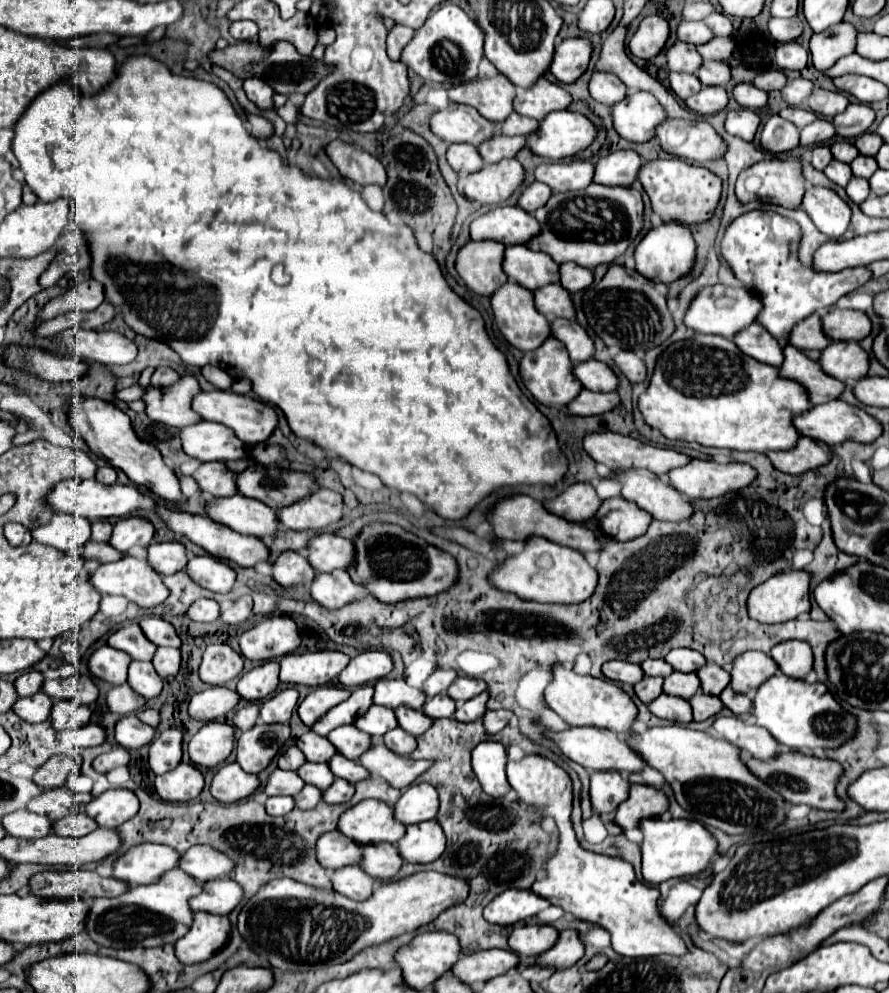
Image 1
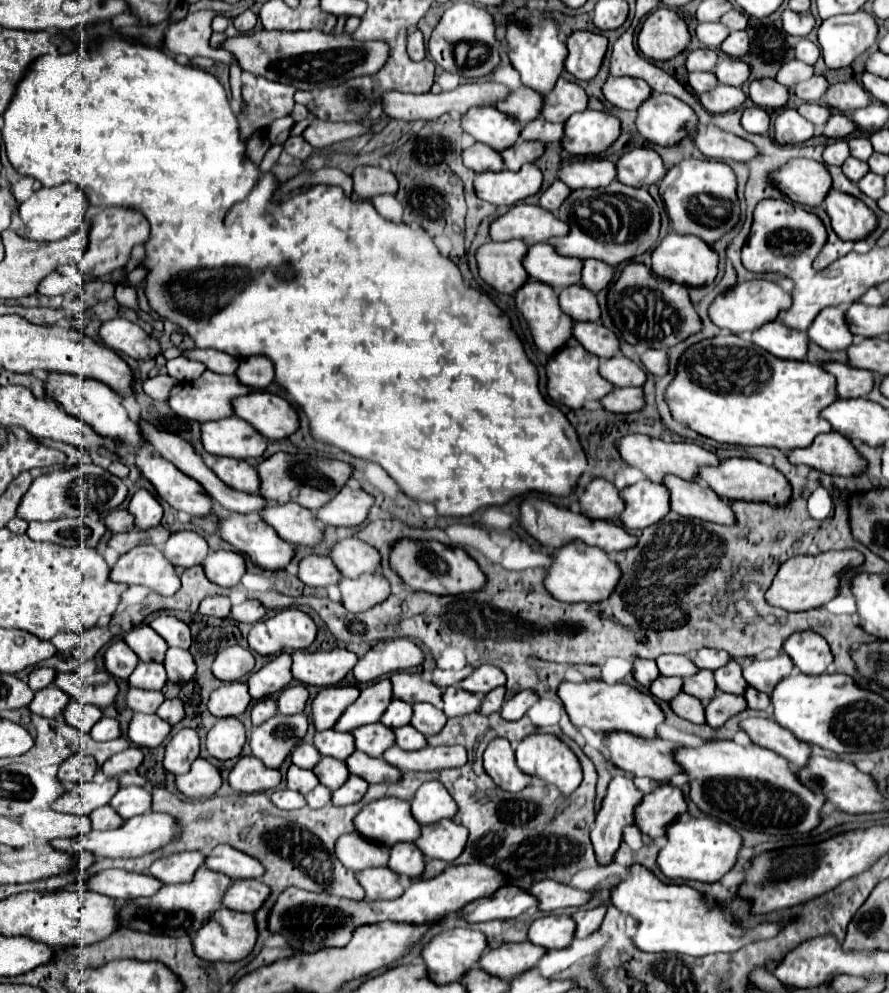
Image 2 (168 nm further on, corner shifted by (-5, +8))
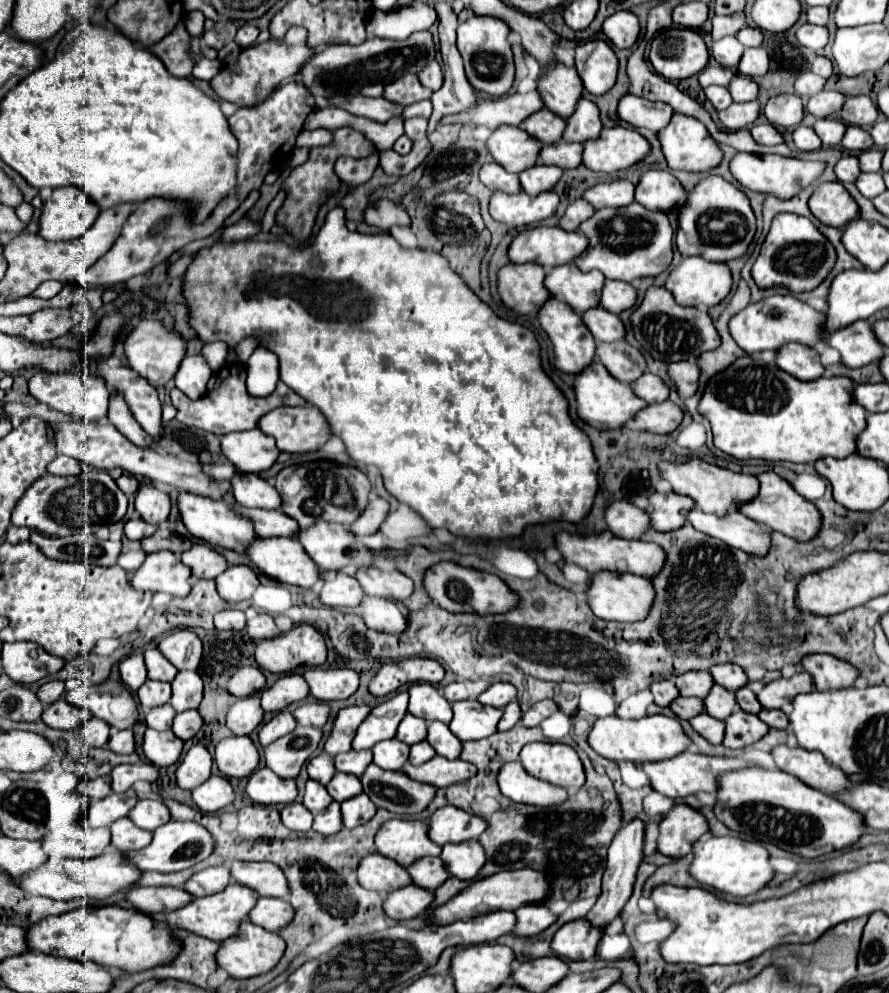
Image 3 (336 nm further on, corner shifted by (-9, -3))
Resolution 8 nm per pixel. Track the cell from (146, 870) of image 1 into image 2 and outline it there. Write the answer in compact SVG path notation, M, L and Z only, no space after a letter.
M176 852L158 858L148 868L148 874L160 880L162 884L190 882L198 866L202 866L202 862L204 862L204 854L200 852Z

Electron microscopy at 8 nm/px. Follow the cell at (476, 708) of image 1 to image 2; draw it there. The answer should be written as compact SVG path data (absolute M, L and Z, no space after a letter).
M500 686L500 688L494 688L492 692L488 692L482 700L482 706L480 706L480 714L492 714L492 712L498 712L502 702L504 702L504 692L506 688Z

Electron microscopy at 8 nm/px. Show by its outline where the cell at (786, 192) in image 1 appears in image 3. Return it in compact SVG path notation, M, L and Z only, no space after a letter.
M822 183L810 199L810 211L824 225L846 227L846 223L858 217L860 207L856 207L842 183Z

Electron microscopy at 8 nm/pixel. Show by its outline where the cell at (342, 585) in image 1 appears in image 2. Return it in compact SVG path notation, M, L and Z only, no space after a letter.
M364 574L358 580L342 578L338 584L342 592L342 604L348 612L364 612L382 602L390 594L390 584L382 574Z

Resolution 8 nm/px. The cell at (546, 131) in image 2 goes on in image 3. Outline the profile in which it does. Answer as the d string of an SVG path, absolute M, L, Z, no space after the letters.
M554 143L554 145L544 145L540 153L540 163L544 165L556 165L560 169L568 167L580 167L582 165L582 151L584 145L580 143Z

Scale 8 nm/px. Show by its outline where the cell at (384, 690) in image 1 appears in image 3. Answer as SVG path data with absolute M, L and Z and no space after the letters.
M414 683L408 689L410 693L410 707L408 713L422 717L426 721L452 721L452 705L438 693L438 689L430 683Z

